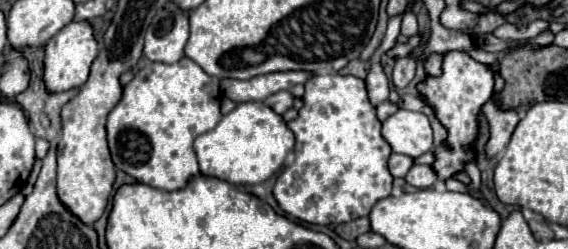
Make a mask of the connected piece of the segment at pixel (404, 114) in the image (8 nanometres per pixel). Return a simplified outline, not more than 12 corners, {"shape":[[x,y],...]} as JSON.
{"shape":[[397,109],[381,133],[393,153],[433,149],[423,113]]}

